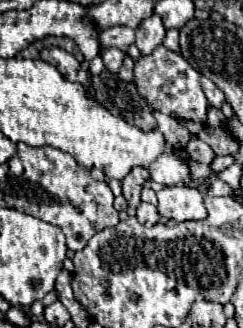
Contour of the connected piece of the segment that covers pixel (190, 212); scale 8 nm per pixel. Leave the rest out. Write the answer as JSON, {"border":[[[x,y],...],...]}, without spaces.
{"border":[[[167,186],[157,192],[157,210],[163,218],[173,218],[177,222],[201,220],[207,216],[203,206],[203,194],[187,186]]]}

